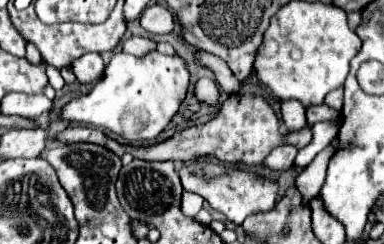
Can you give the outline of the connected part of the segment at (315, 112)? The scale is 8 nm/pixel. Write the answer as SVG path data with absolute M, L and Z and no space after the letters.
M318 104L318 106L310 106L306 108L306 118L308 118L308 124L316 124L316 122L322 122L322 120L330 120L330 118L336 118L338 112L328 108L326 104Z

